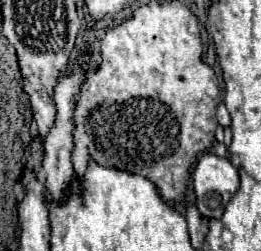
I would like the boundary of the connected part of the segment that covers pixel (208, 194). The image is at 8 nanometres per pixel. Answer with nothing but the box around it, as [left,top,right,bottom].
[193,153,239,219]

